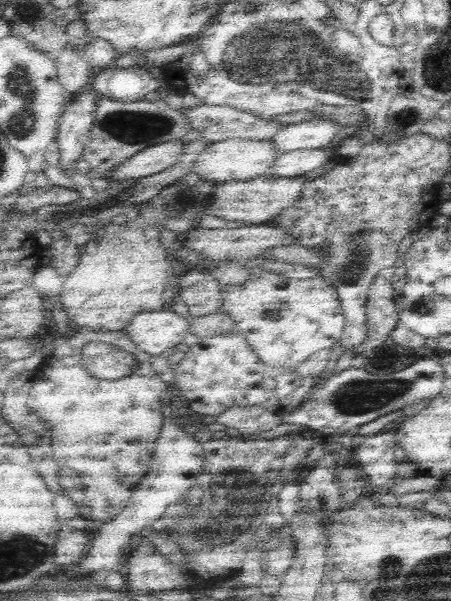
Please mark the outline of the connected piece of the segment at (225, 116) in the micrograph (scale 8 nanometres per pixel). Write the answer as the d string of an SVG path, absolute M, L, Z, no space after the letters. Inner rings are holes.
M201 104L185 113L192 131L201 131L202 139L213 143L236 138L272 140L283 127L289 127L228 106Z

